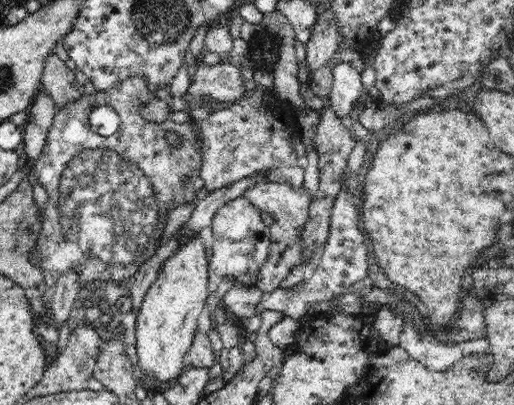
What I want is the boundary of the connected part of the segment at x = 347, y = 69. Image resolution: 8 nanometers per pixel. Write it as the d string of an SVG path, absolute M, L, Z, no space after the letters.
M338 63L332 68L333 84L330 94L331 108L335 117L349 116L352 104L361 96L363 83L360 73L350 63Z

